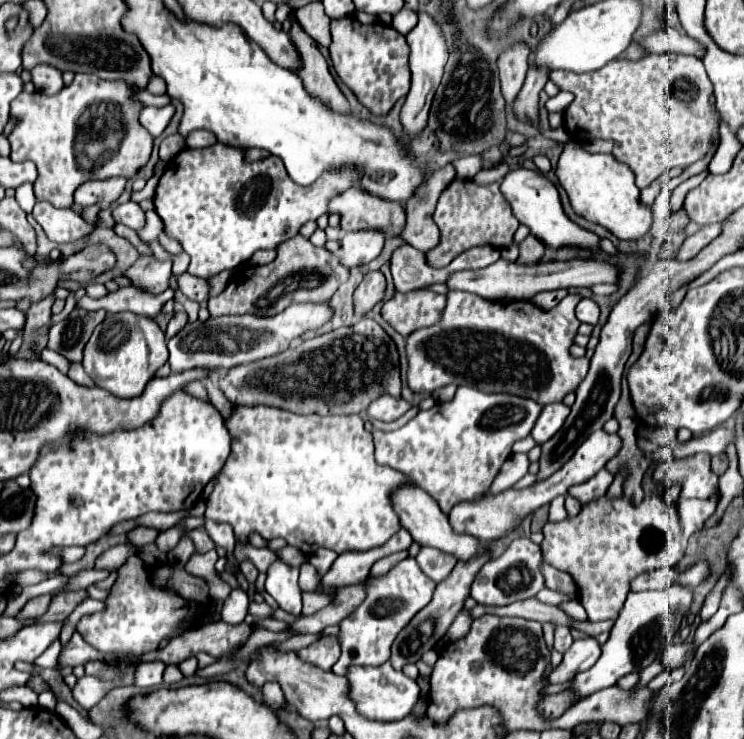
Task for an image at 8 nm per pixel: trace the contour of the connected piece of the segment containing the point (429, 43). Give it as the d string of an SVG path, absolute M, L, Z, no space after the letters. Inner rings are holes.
M420 12L420 20L424 20L424 18L426 18L426 22L418 22L406 34L406 40L410 42L410 72L412 72L412 88L406 96L406 102L400 112L400 122L406 130L406 134L404 134L406 142L410 142L410 138L416 136L426 126L432 98L436 94L436 88L444 74L444 66L448 62L448 46L446 46L446 38L440 28L440 22L436 18L432 18L428 12Z

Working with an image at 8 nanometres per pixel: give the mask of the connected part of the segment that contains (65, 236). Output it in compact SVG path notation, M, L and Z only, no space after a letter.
M36 202L32 216L42 226L46 236L56 244L76 242L82 236L88 236L96 230L96 224L86 222L72 210L54 208L50 202Z

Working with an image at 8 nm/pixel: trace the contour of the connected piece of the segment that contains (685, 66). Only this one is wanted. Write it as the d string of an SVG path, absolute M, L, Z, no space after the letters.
M650 54L640 60L610 60L606 66L594 72L568 72L554 70L550 80L564 92L572 92L574 100L564 110L564 126L574 142L586 144L590 140L612 140L616 148L612 150L614 158L626 164L636 174L636 186L646 188L650 182L660 178L666 170L676 166L688 166L702 160L712 148L720 114L716 106L712 106L710 96L714 94L712 82L706 76L704 64L696 56L686 54Z

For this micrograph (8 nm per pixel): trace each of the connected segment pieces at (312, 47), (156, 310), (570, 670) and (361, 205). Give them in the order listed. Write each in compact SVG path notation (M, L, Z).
M294 22L290 36L294 38L294 42L298 42L298 50L302 50L302 58L306 60L306 70L298 74L306 82L306 90L312 90L312 94L318 94L318 98L326 98L326 102L330 102L334 110L350 110L348 100L330 74L326 58L318 52L314 40L308 38L306 32L302 32L298 22Z
M136 286L120 288L118 292L110 292L106 298L93 299L85 295L82 297L82 308L88 311L99 309L106 312L134 312L142 316L154 318L160 314L162 306L174 298L174 290L164 290L160 294L150 294Z
M594 636L574 640L570 650L564 654L562 664L554 668L554 672L550 674L550 682L560 684L572 680L576 674L592 668L600 658L600 654L602 654L602 646Z
M354 188L330 200L330 212L340 214L344 232L380 230L386 236L400 236L406 226L406 210L402 204L370 198L370 194Z

